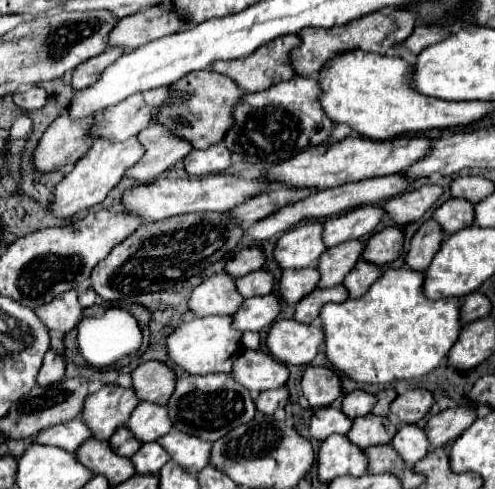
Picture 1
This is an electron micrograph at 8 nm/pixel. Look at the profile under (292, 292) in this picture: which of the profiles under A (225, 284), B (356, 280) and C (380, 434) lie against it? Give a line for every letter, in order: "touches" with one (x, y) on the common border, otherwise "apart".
A: apart
B: apart
C: apart

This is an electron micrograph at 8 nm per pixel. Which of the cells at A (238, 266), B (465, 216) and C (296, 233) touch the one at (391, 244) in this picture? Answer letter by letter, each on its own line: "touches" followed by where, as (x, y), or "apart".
A: apart
B: apart
C: apart

